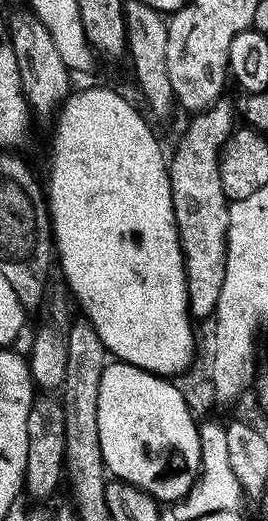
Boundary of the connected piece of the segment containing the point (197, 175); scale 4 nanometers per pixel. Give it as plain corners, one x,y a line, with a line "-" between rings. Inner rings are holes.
227,99
214,101
202,113
190,118
191,126
183,133
175,158
169,161
171,194
179,242
183,248
183,266
187,269
187,307
192,318
210,318
217,310
217,295
225,283
229,202
221,187
219,155
223,145
237,128
235,109

